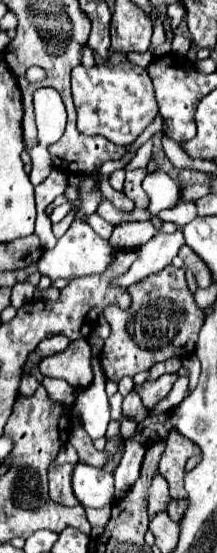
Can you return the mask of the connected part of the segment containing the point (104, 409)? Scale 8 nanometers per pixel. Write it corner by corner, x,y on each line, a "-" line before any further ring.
92,358
92,370
94,370
94,382
78,392
72,410
80,426
90,434
92,440
96,440
106,434
110,422
110,406
108,406
108,396
104,392
106,378
104,372
100,370
98,358

